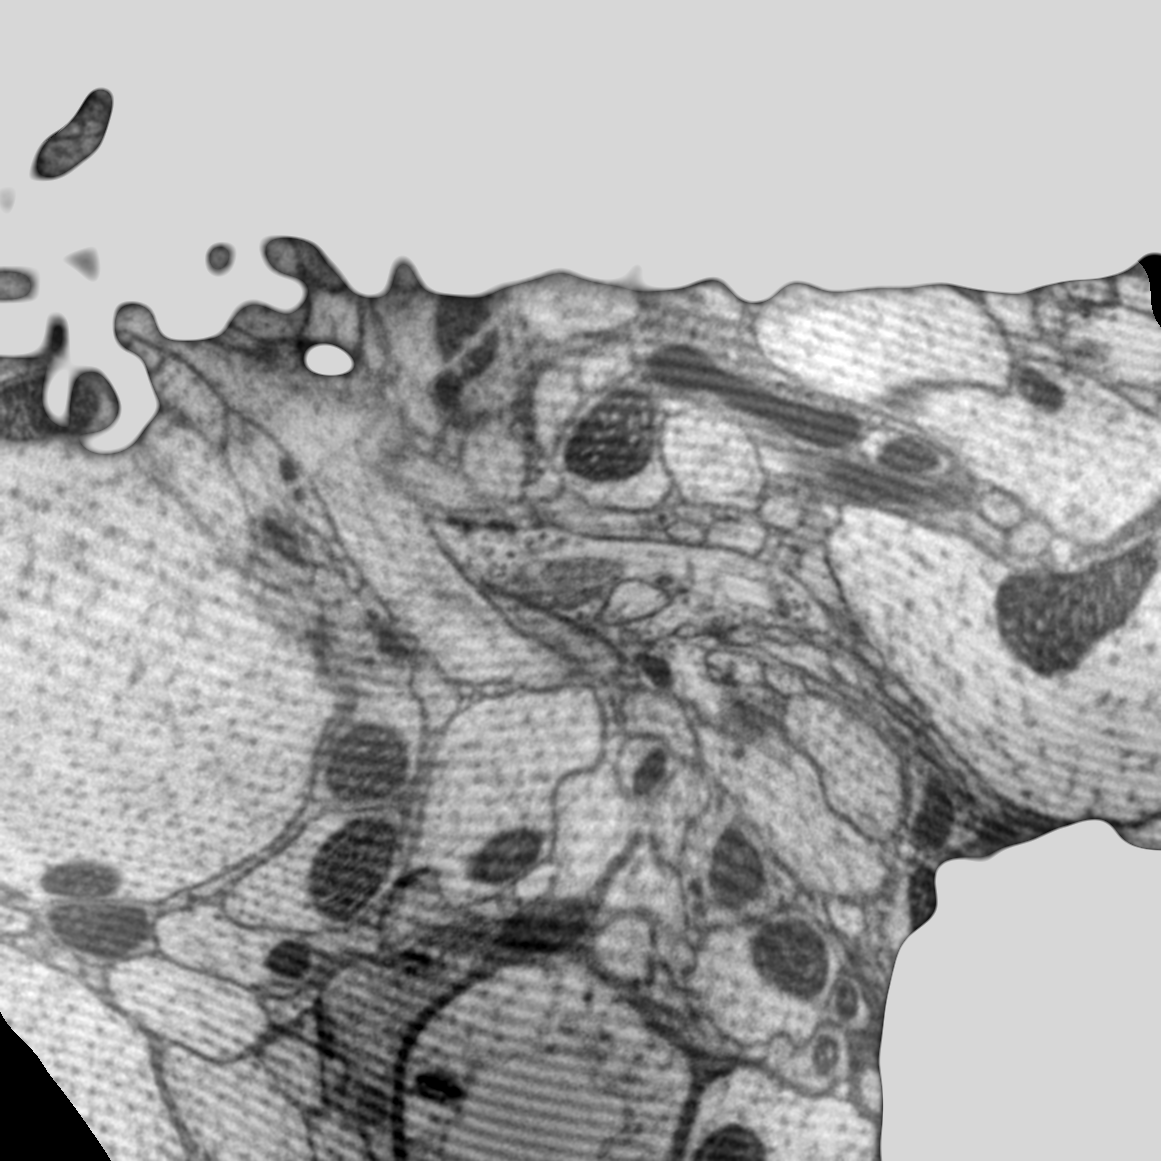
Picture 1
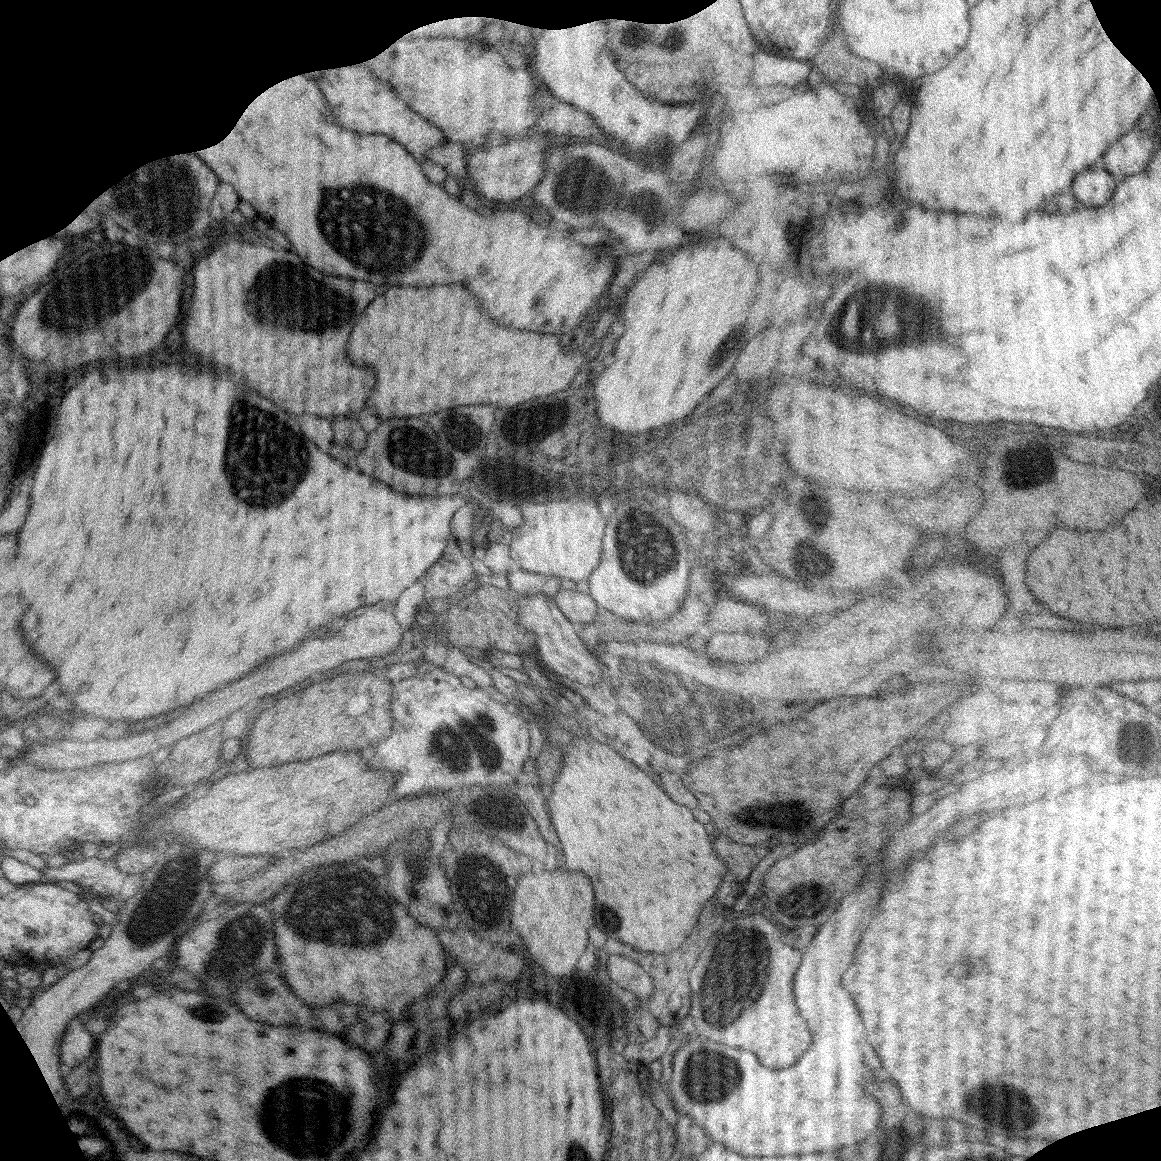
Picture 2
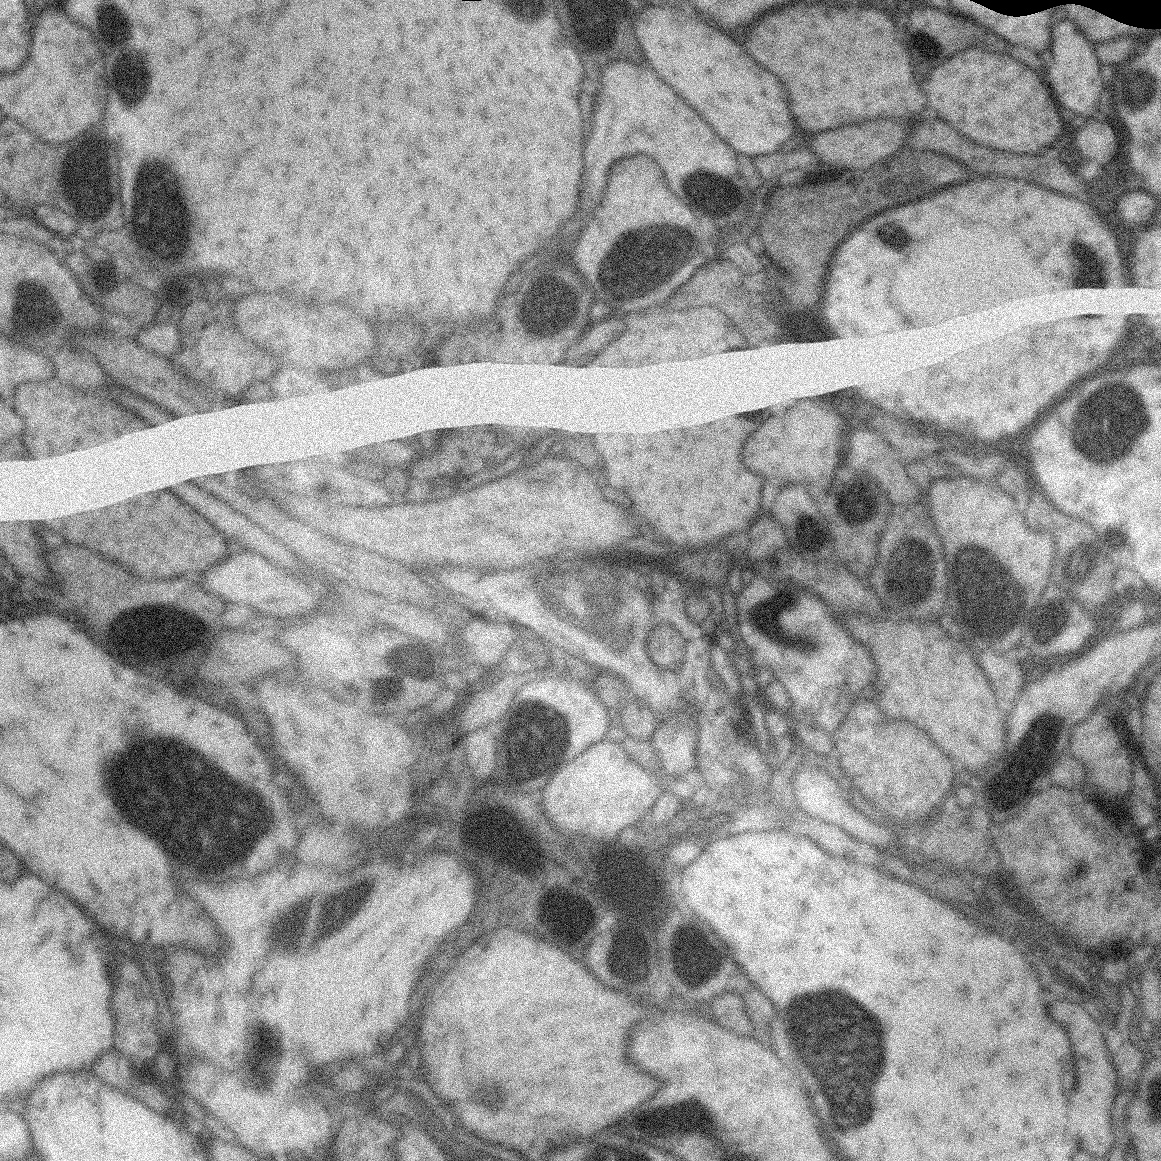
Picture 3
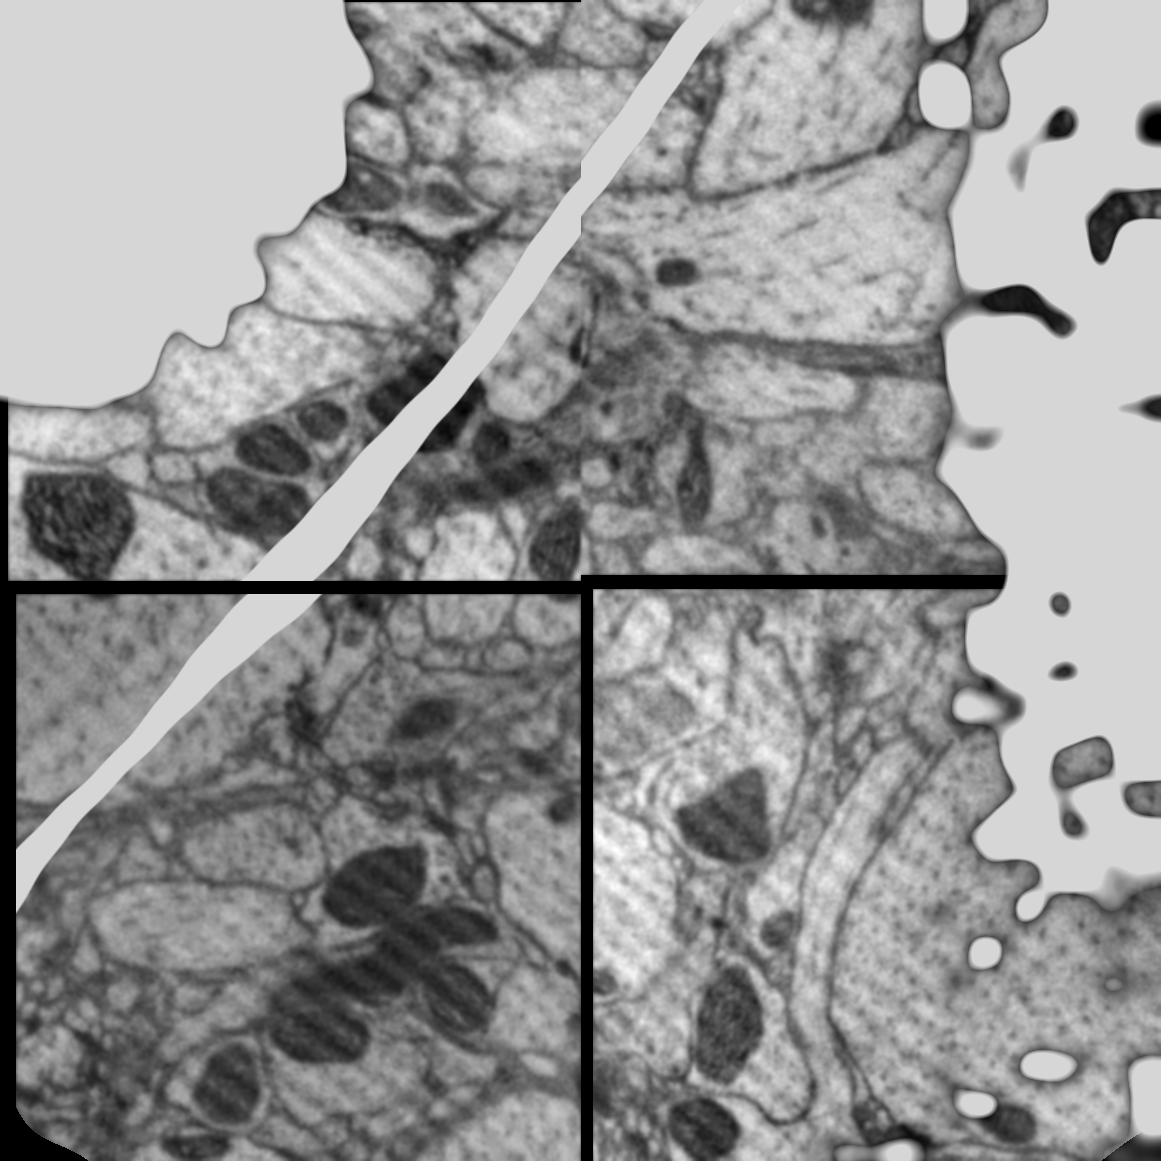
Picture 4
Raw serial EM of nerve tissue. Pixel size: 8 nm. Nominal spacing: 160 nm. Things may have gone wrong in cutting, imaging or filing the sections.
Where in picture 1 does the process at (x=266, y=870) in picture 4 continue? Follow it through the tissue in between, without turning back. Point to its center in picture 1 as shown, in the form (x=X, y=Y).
(x=861, y=773)

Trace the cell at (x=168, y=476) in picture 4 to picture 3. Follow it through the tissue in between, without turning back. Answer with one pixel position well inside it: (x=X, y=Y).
(x=729, y=1011)

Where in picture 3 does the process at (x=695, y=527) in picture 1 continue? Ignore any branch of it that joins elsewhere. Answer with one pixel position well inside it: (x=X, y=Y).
(x=637, y=720)

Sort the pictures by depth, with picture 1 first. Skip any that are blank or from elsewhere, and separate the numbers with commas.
1, 3, 2, 4

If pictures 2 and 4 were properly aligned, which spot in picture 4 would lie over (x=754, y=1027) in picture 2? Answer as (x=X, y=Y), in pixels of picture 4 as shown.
(x=759, y=1076)

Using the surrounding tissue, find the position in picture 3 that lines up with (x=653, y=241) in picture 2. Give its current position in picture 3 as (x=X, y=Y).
(x=372, y=1064)

